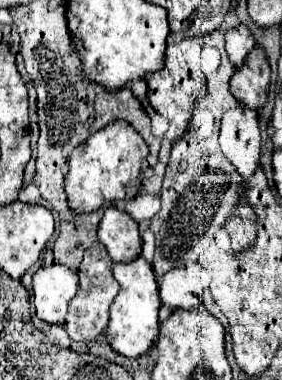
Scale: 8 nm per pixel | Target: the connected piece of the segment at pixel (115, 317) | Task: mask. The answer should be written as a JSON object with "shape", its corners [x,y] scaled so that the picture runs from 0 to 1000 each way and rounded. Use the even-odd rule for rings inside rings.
{"shape":[[[504,668],[482,674],[468,689],[404,695],[397,716],[411,742],[426,747],[426,768],[390,811],[390,847],[376,863],[383,900],[404,916],[404,926],[454,942],[482,942],[511,932],[560,889],[560,816],[567,816],[560,742],[539,700],[518,689]]]}

